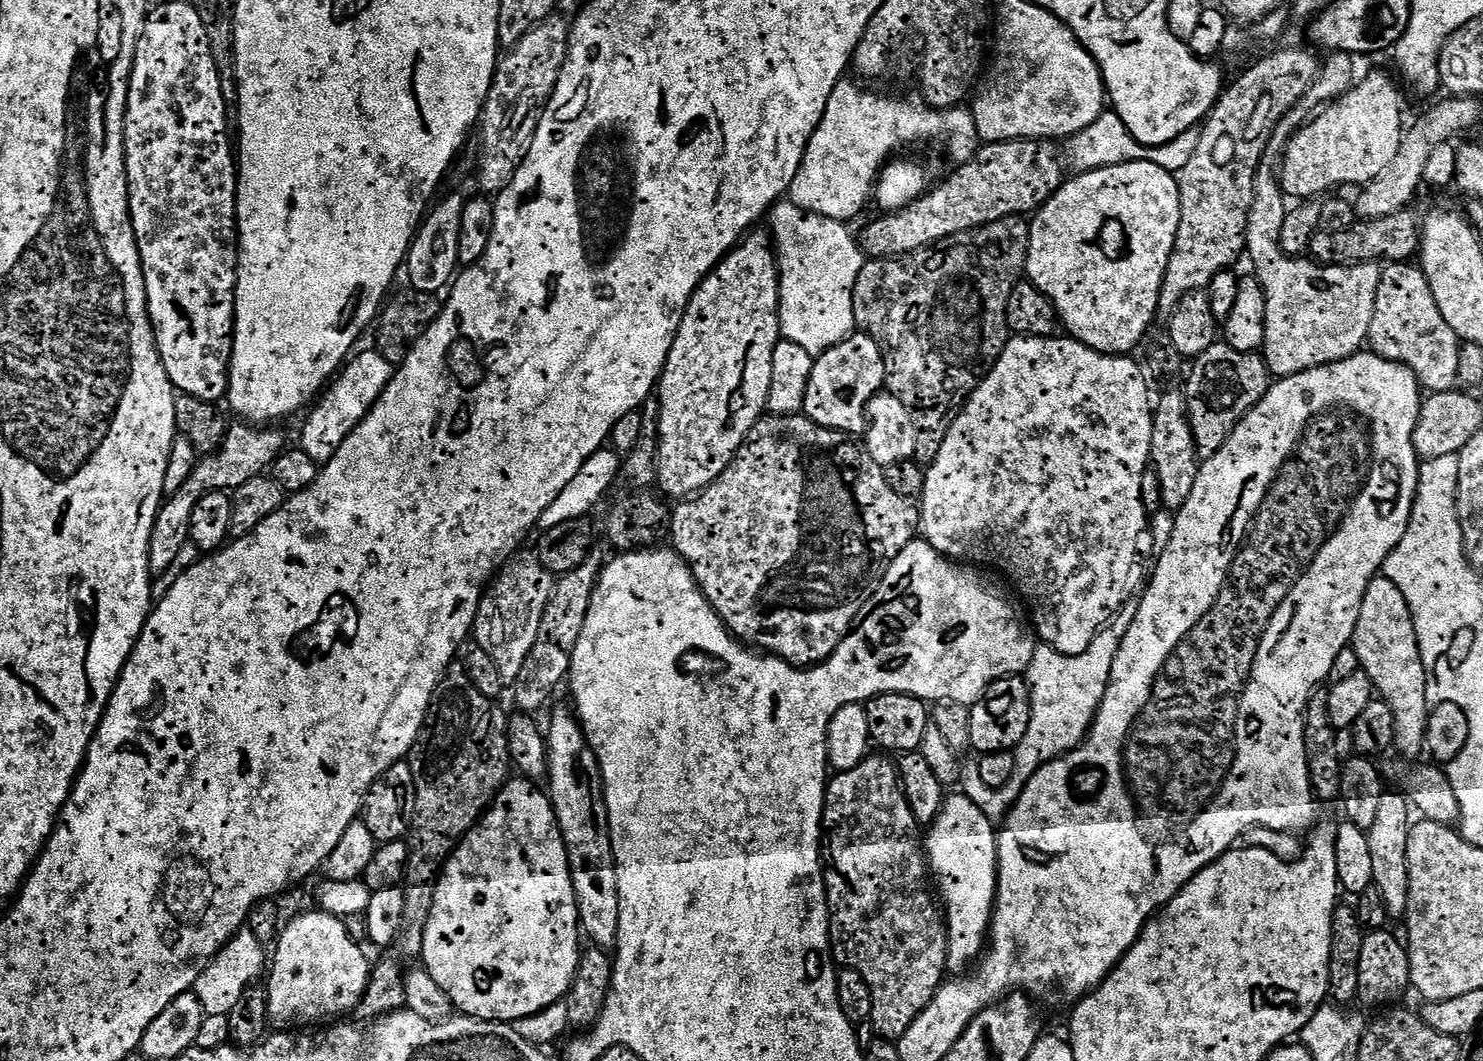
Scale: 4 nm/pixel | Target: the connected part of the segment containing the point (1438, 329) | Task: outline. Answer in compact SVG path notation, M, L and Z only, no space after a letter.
M1386 266L1381 269L1367 343L1376 355L1398 361L1411 369L1421 389L1429 393L1457 387L1462 341L1438 309L1430 284L1410 278L1405 267Z

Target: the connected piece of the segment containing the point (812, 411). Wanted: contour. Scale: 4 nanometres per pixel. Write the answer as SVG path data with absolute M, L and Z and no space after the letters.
M855 331L838 345L815 357L806 384L801 411L808 420L814 421L823 428L834 429L836 432L844 432L851 436L863 435L867 425L866 405L884 388L884 380L885 362L879 346L867 333Z

